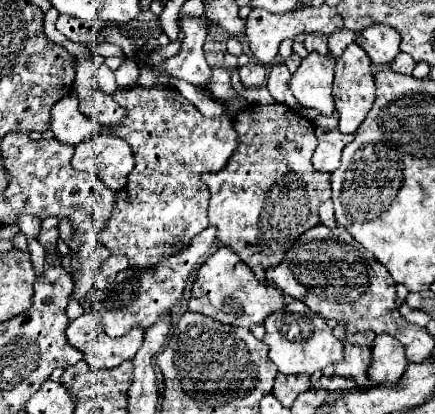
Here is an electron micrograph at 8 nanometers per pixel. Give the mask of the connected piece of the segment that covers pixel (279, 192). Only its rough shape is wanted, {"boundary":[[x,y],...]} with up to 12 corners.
{"boundary":[[280,103],[232,123],[202,175],[218,239],[266,281],[320,223],[330,173],[312,121]]}

